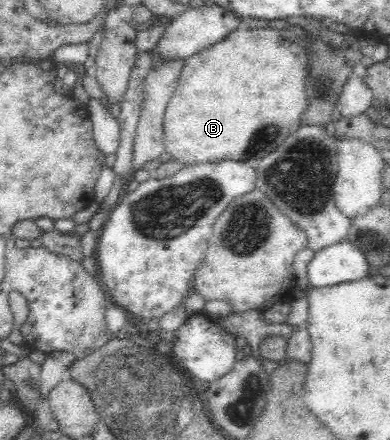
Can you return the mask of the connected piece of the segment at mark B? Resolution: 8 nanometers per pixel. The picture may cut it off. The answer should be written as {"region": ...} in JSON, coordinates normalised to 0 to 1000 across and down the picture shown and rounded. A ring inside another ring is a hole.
{"region":[[[690,61],[603,66],[510,123],[495,123],[469,143],[449,209],[421,255],[421,345],[469,380],[577,364],[628,368],[649,357],[672,361],[687,355],[769,282],[769,264],[787,241],[779,202],[785,145],[777,107],[728,91],[715,68]]]}

